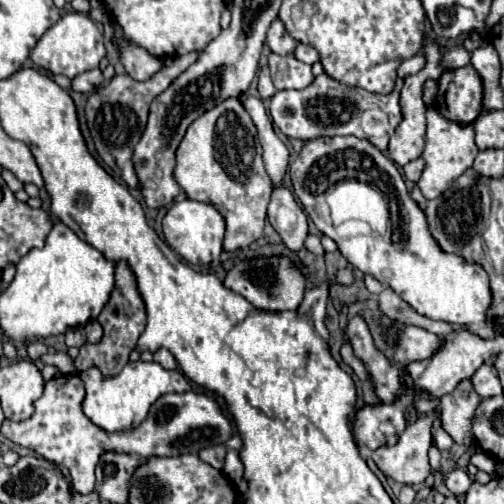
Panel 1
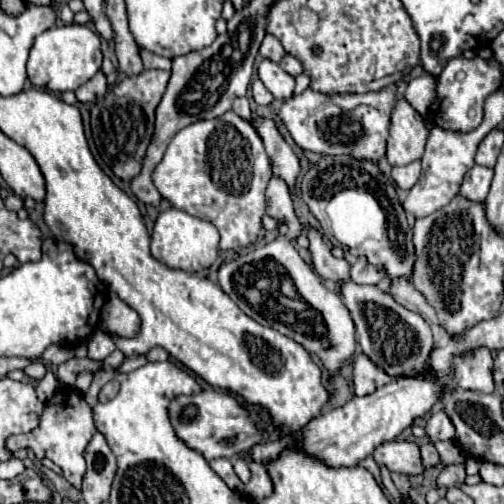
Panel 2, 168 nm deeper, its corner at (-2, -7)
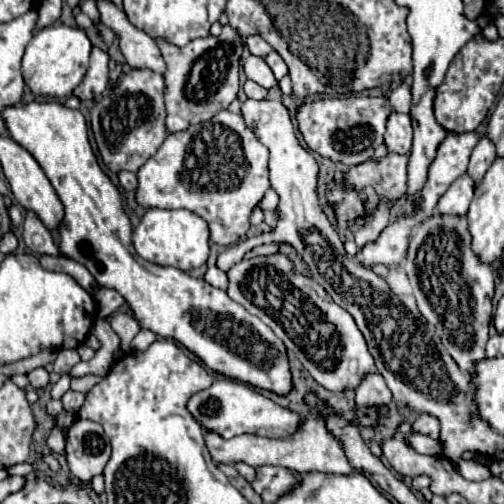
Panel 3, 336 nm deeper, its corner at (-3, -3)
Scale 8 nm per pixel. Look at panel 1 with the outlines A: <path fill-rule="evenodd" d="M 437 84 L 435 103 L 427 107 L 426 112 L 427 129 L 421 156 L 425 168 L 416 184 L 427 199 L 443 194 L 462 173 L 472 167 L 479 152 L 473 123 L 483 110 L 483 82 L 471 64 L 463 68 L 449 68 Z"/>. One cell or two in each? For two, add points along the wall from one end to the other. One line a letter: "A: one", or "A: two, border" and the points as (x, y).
A: two, border (432, 105), (441, 115), (454, 122), (472, 123)

